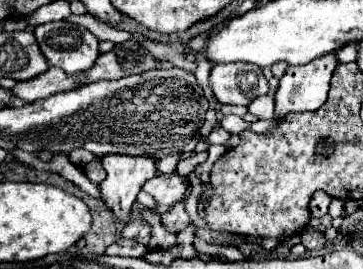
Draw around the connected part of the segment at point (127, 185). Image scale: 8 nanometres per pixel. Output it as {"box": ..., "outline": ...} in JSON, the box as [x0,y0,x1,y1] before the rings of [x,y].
{"box":[99,155,155,223],"outline":[[[107,155],[101,161],[107,171],[105,181],[99,185],[101,199],[107,211],[113,213],[115,223],[127,223],[143,183],[155,177],[155,159]]]}

